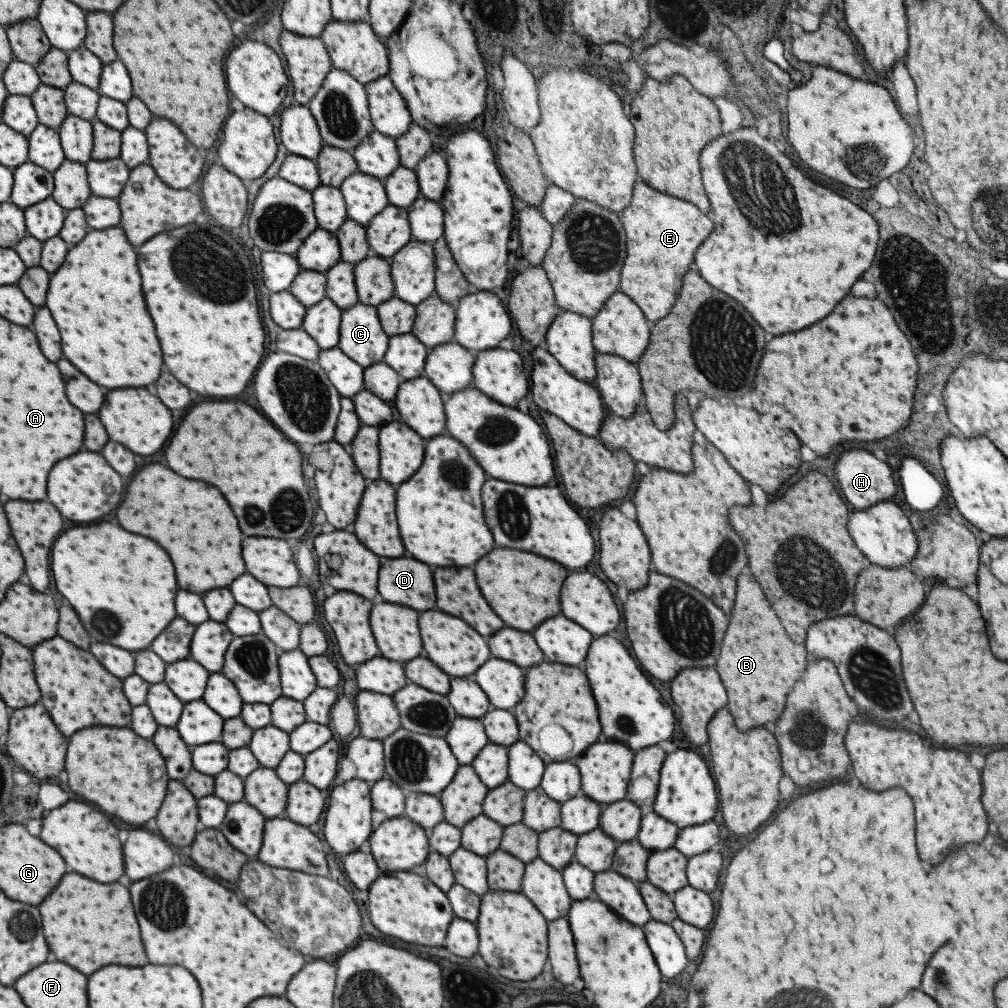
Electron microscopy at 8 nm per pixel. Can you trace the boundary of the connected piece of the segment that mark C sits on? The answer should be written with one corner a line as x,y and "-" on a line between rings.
355,305
341,311
337,347
353,362
367,368
382,362
388,336
383,332
375,306

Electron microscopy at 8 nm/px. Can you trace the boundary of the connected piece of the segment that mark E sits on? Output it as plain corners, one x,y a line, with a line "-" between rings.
640,180
633,185
631,201
618,213
626,237
626,255
619,269
619,290
637,305
649,323
665,317
676,300
677,293
681,290
681,279
685,271
693,262
693,253
701,241
711,233
713,223
706,214
687,200
658,192
645,185

